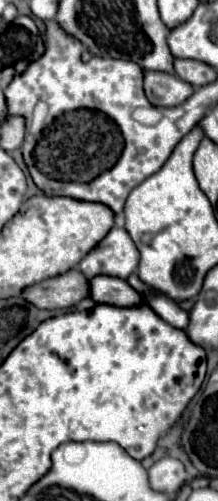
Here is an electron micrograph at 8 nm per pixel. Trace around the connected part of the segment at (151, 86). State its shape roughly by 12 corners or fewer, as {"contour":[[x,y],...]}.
{"contour":[[145,72],[155,106],[179,106],[193,86],[175,74]]}

